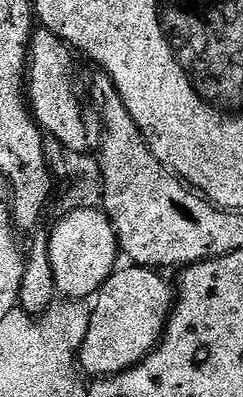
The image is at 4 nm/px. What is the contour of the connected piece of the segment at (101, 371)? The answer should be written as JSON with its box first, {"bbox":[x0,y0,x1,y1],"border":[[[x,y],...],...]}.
{"bbox":[78,264,173,380],"border":[[[127,264],[124,270],[123,267],[116,269],[115,273],[109,276],[109,280],[105,280],[105,284],[93,299],[89,332],[85,332],[85,344],[78,353],[84,375],[92,374],[90,377],[95,380],[110,378],[113,374],[130,370],[159,345],[173,305],[172,283],[170,286],[159,274],[162,273],[155,268]]]}

